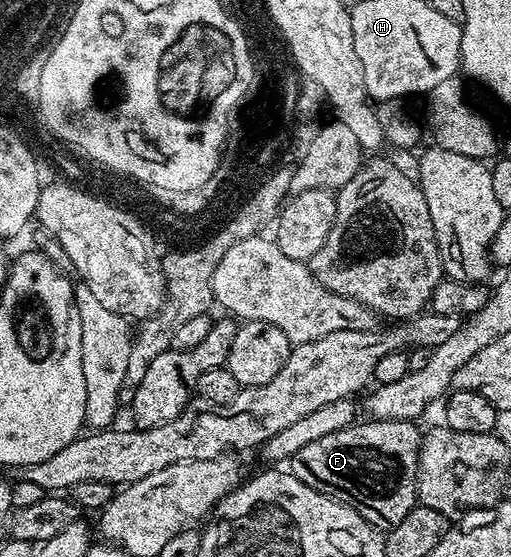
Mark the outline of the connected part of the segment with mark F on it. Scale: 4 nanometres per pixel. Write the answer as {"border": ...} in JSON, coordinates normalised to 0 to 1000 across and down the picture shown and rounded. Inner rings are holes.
{"border":[[[710,752],[658,779],[603,794],[564,828],[564,844],[626,887],[677,905],[730,948],[759,957],[818,905],[818,817],[828,777],[808,754]]]}

